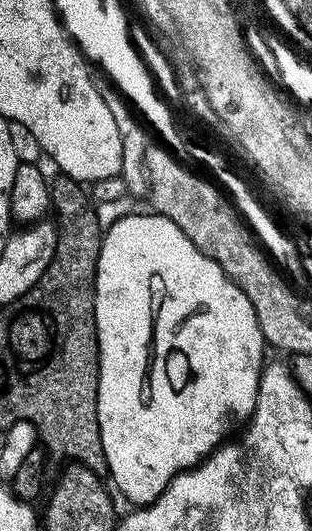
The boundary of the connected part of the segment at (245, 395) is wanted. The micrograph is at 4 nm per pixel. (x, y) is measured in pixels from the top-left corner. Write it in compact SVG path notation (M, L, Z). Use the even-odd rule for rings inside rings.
M131 212L123 220L119 220L111 229L104 231L101 243L101 255L97 265L97 295L95 296L95 320L97 321L97 347L101 357L101 371L99 372L99 428L103 440L103 452L107 456L109 465L108 477L113 478L112 485L121 489L121 494L134 507L149 505L161 495L171 484L176 474L182 474L197 466L208 454L212 454L218 446L230 437L232 430L240 431L248 423L255 412L261 367L266 361L267 343L263 332L259 328L259 320L255 308L251 308L251 300L243 296L239 287L228 278L219 268L215 260L211 260L183 232L170 218L164 218L156 212L137 214Z

